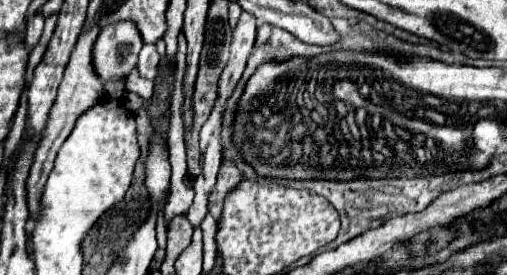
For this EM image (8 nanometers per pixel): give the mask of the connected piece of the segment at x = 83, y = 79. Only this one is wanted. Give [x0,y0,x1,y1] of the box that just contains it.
[27,25,103,231]

